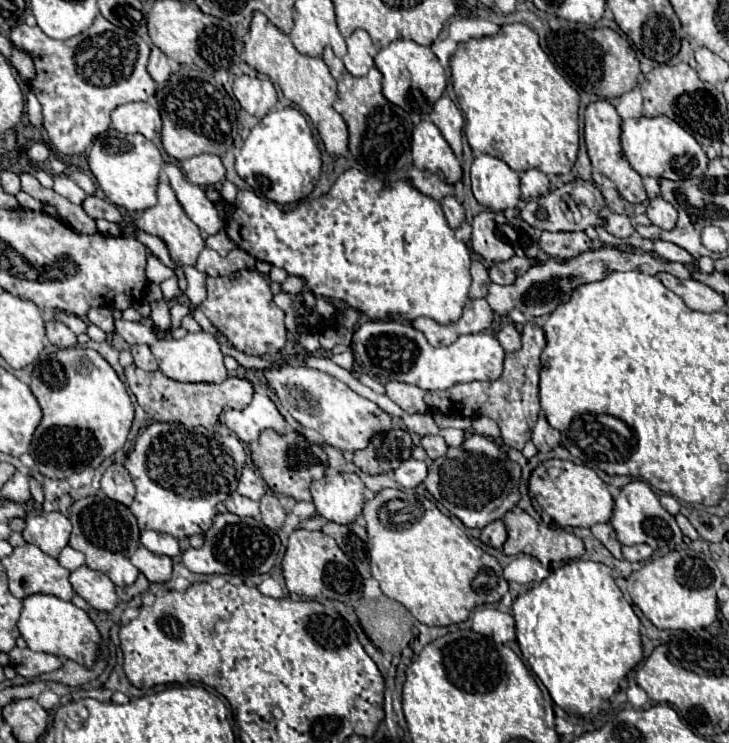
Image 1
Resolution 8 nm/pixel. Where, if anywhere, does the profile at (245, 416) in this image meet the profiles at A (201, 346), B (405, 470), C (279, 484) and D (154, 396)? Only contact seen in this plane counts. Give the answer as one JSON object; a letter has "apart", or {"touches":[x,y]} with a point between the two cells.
{"A":"apart","B":"apart","C":{"touches":[271,429]},"D":{"touches":[234,408]}}

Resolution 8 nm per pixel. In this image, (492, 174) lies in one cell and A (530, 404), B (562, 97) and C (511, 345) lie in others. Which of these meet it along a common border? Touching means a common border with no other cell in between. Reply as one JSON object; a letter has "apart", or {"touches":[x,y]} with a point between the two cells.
{"A":"apart","B":{"touches":[499,159]},"C":"apart"}

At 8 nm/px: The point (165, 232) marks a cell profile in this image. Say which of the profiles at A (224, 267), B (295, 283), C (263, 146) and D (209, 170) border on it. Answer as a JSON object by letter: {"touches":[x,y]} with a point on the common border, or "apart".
{"A":{"touches":[198,255]},"B":"apart","C":"apart","D":"apart"}

